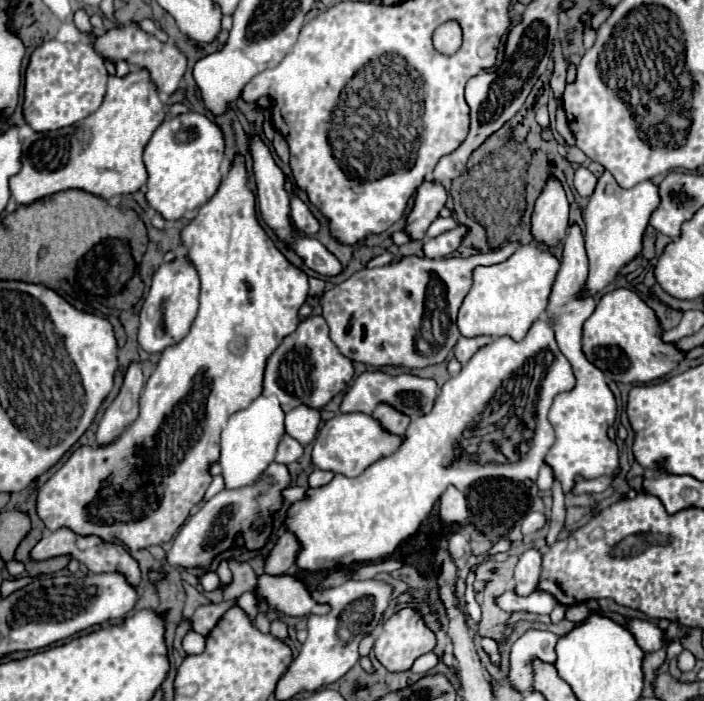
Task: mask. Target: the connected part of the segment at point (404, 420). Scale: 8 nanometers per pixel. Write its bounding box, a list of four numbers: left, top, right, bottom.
[372,404,410,434]

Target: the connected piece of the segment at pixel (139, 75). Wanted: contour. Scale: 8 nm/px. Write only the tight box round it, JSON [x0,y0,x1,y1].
[10,70,166,204]

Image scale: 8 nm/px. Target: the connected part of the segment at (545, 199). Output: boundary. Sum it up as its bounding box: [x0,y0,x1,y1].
[532,178,568,248]

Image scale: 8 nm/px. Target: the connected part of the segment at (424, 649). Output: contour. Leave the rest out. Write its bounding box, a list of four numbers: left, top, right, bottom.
[374,608,436,672]

